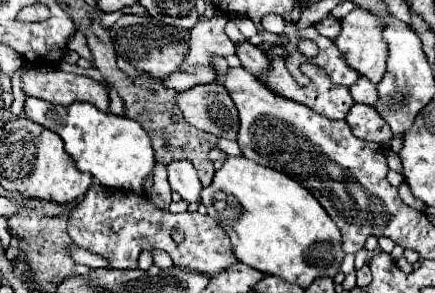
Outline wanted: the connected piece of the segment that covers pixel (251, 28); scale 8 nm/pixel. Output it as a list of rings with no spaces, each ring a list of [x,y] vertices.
[[[243,17],[243,19],[233,19],[233,23],[241,29],[241,33],[245,35],[245,39],[251,39],[253,35],[257,35],[257,27],[255,27],[255,23],[253,23],[251,19],[247,19],[247,17]]]

